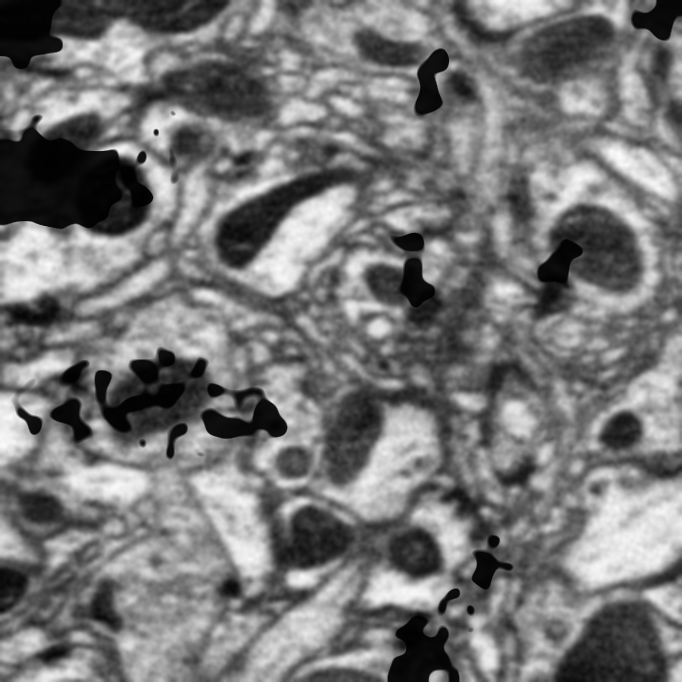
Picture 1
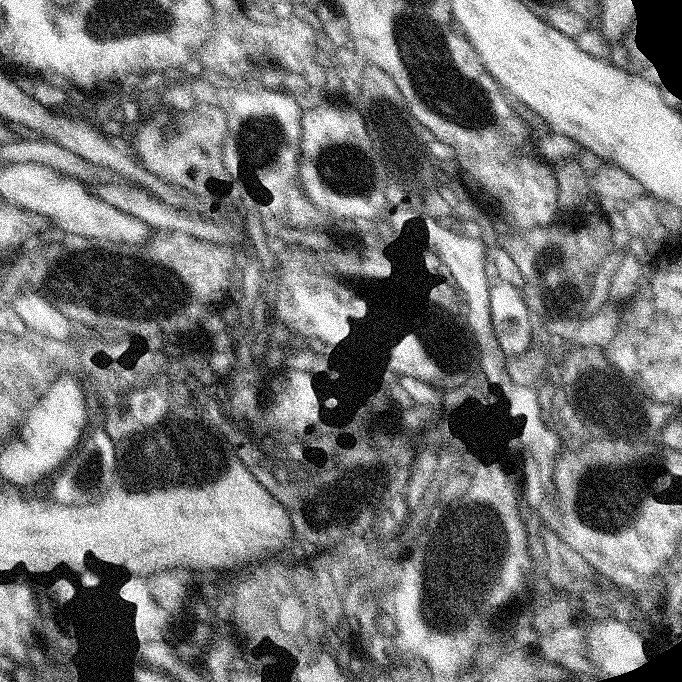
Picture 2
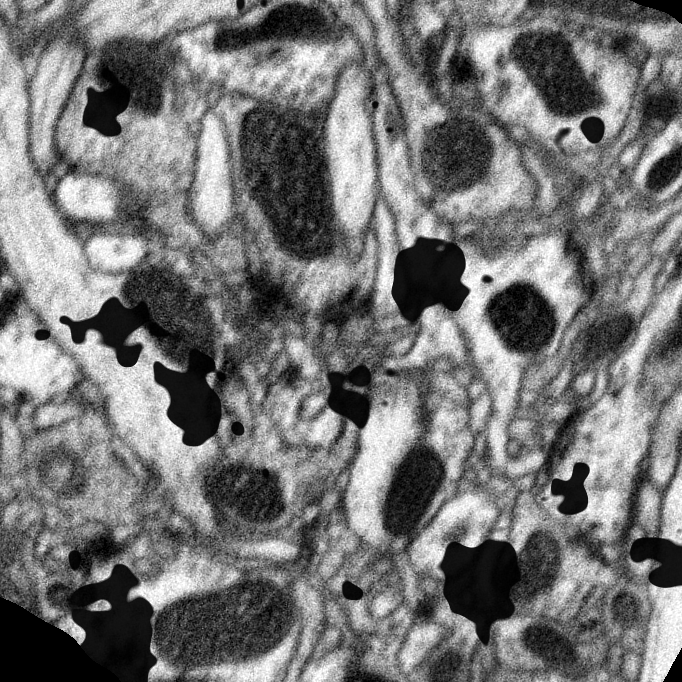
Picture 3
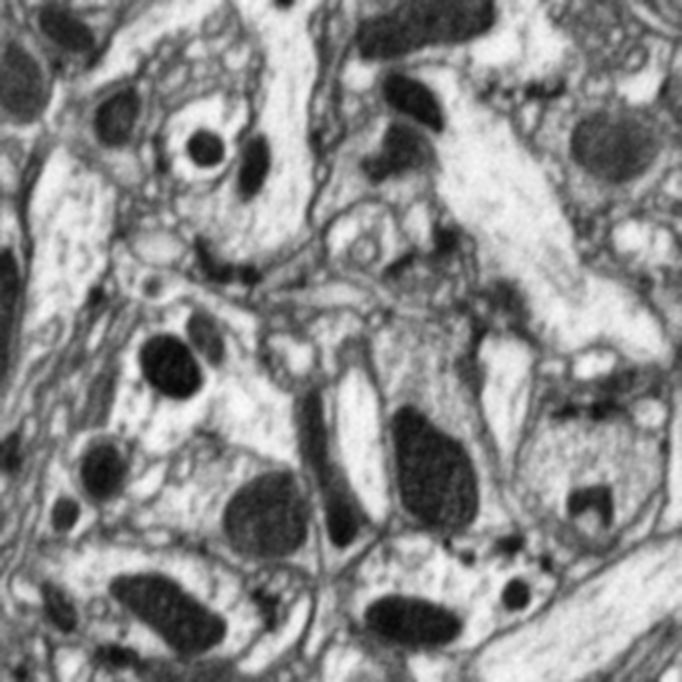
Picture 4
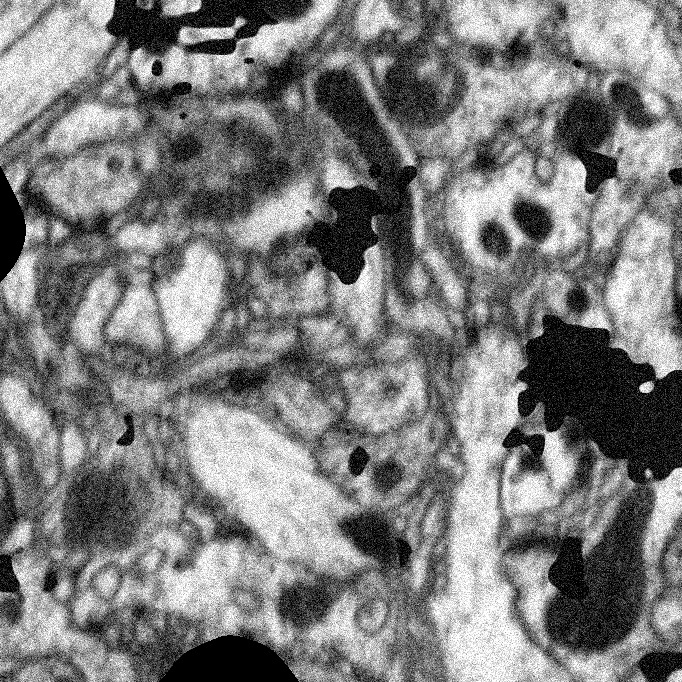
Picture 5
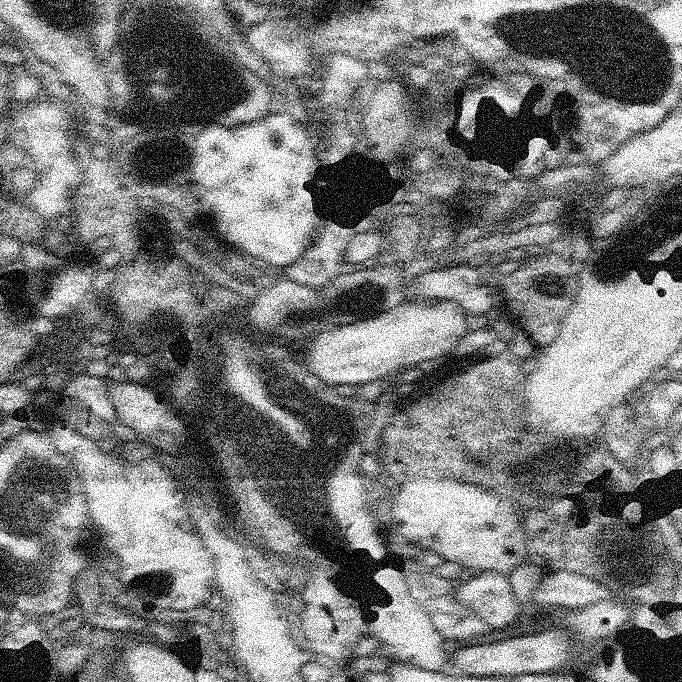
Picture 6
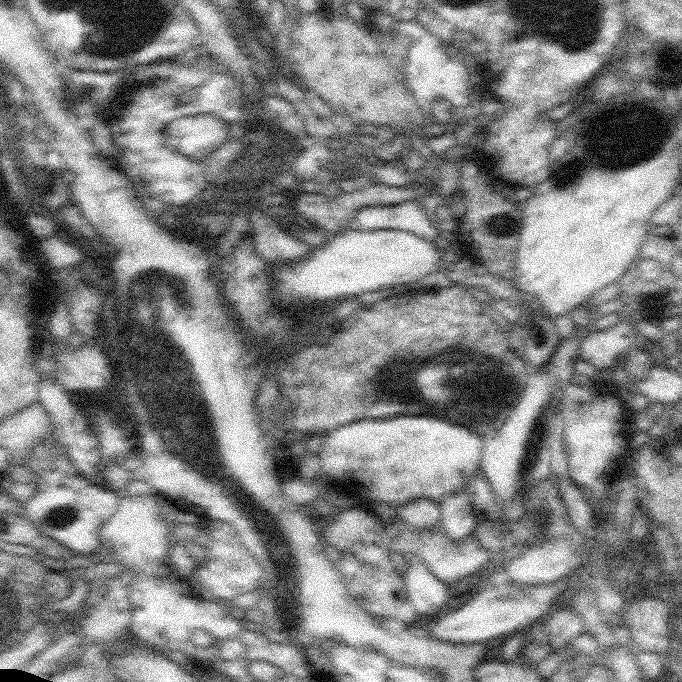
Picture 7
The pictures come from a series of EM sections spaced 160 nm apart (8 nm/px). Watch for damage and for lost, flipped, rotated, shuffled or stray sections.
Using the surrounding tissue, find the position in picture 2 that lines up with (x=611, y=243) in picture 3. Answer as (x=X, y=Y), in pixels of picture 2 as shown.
(x=318, y=57)

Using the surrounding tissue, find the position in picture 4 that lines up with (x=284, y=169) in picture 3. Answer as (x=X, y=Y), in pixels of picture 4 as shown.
(x=433, y=479)

